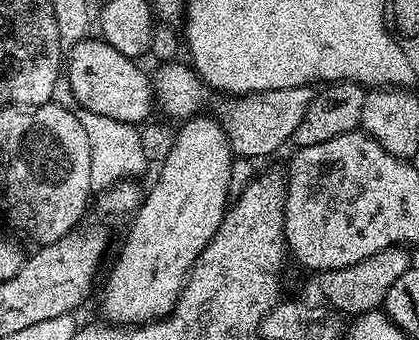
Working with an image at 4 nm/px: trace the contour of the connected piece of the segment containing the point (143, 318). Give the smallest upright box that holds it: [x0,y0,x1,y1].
[102,115,236,324]

